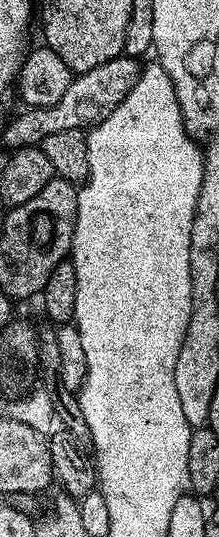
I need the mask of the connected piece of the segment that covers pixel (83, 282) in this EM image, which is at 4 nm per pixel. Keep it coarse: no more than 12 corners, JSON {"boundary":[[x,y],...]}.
{"boundary":[[156,60],[86,134],[77,391],[112,518],[190,482],[202,147]]}

